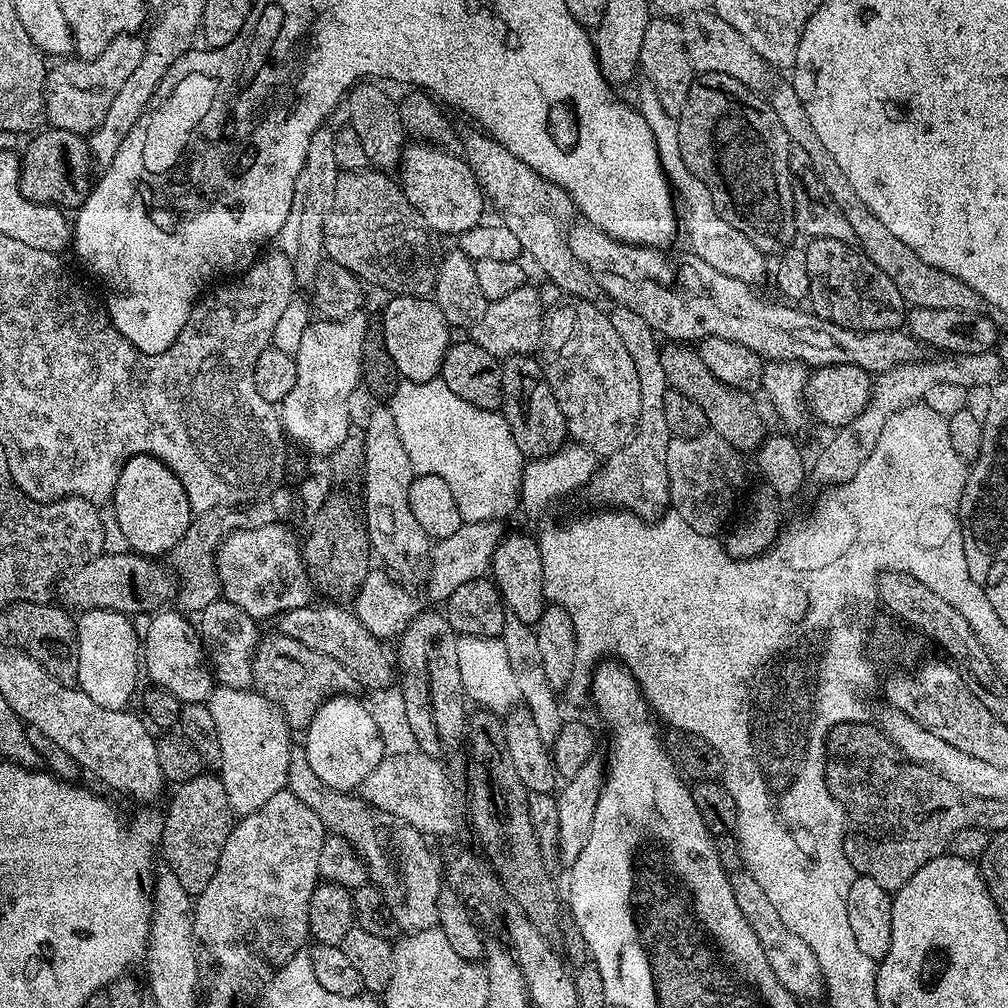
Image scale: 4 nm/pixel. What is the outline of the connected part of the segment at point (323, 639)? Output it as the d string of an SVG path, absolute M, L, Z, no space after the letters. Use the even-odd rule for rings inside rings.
M313 602L304 608L295 608L284 613L278 620L279 631L297 642L302 642L311 650L337 659L361 685L378 688L380 680L386 681L386 668L394 668L393 661L384 649L387 647L378 637L370 634L370 630L366 630L362 622L358 622L355 611L348 609L347 612L344 606L336 602L323 603ZM378 672L382 672L382 678Z

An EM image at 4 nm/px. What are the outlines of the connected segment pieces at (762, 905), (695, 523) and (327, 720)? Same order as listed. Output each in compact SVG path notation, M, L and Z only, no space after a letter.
M746 870L731 873L732 889L734 890L734 902L738 902L738 910L742 910L742 918L750 922L750 930L758 936L758 942L762 944L762 954L766 954L766 962L770 962L770 970L774 970L774 978L786 986L786 990L801 1002L807 1002L811 996L816 996L825 991L824 975L818 966L818 958L814 958L814 950L806 946L806 942L794 930L782 922L778 910L766 898L762 886L754 882L752 875Z
M712 431L694 438L675 437L666 450L668 498L671 507L683 518L686 526L703 536L716 536L728 520L736 495L744 484L745 457L730 442L722 442Z
M337 694L323 701L313 714L308 726L304 730L306 740L302 745L302 751L310 763L310 768L319 780L330 789L339 792L351 793L359 789L360 784L376 770L376 766L382 760L382 747L378 728L373 724L368 710L361 699L352 694Z

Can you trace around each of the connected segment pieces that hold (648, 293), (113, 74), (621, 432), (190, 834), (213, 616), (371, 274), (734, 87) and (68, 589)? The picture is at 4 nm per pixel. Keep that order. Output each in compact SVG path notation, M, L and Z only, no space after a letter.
M587 222L573 223L572 229L568 232L568 245L574 258L578 258L580 265L592 276L597 289L601 293L604 291L613 300L613 305L642 314L646 326L650 326L657 337L668 342L699 342L708 336L730 338L730 342L742 342L742 346L750 346L750 350L754 350L768 362L790 360L812 370L845 364L858 366L869 374L894 370L903 364L913 363L921 355L921 345L909 336L907 331L900 328L869 332L846 330L811 310L803 312L800 306L789 306L784 302L767 304L762 297L752 293L753 287L749 281L730 278L714 270L710 262L691 254L685 255L686 258L681 264L675 264L667 256L667 251L645 248L643 244L625 244L624 241L607 236L605 232Z
M125 34L114 38L93 60L64 58L47 69L44 78L44 114L47 123L54 128L91 134L106 118L114 94L122 90L122 82L134 74L138 62L142 62L145 41L139 35Z
M572 298L567 302L569 304L560 304L553 312L551 309L544 317L542 347L538 352L540 368L566 418L569 437L597 457L607 458L622 450L637 430L642 406L642 398L638 395L638 370L634 370L634 362L626 346L622 346L622 338L618 338L607 311L595 308L586 298Z
M201 774L190 778L190 782L179 785L172 796L172 805L168 808L168 817L162 820L162 856L168 859L167 867L182 882L194 898L206 890L214 870L218 870L218 858L222 858L222 846L234 823L234 813L224 783L219 775Z
M223 598L210 602L206 610L198 613L200 640L204 643L206 659L217 685L247 690L253 687L252 659L255 657L257 644L262 639L260 628L258 621L246 614L246 610Z
M380 170L344 172L334 190L334 202L324 219L324 255L329 260L346 266L365 285L385 288L392 296L431 297L435 290L436 275L442 259L437 233L410 206L406 194L391 175Z
M701 72L693 79L690 94L686 94L686 106L678 117L678 143L682 145L682 162L710 190L714 210L734 230L746 234L754 246L765 254L780 254L797 239L794 214L794 177L790 170L790 154L793 150L792 139L782 130L778 114L774 114L771 103L760 97L759 91L746 87L738 78L726 74Z
M131 550L123 552L122 554L105 552L103 556L94 558L90 562L83 564L80 568L74 568L71 572L61 576L54 592L57 597L60 595L61 601L59 600L59 603L65 609L75 610L80 614L97 608L98 610L122 612L131 618L136 618L139 612L148 612L147 614L155 613L165 606L171 605L168 604L171 600L173 603L177 599L177 577L167 567L165 568L155 559L142 556L140 553Z

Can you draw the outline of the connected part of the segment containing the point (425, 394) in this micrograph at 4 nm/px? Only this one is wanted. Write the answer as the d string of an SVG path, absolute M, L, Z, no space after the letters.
M439 378L426 382L401 379L390 397L398 438L410 454L416 476L437 476L450 486L465 524L500 520L504 508L519 505L526 457L518 450L503 411L482 410L462 402Z

